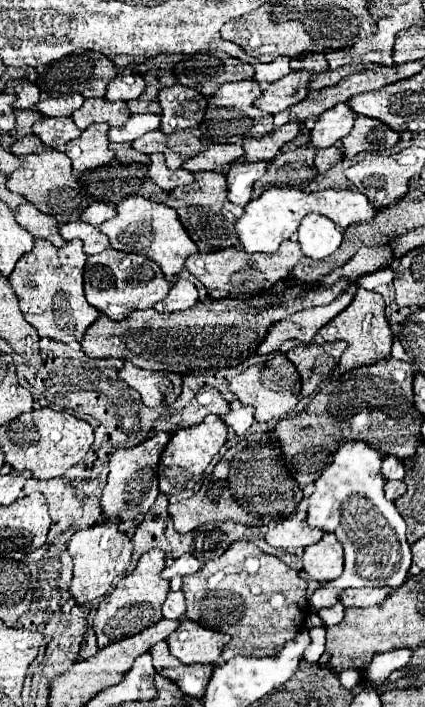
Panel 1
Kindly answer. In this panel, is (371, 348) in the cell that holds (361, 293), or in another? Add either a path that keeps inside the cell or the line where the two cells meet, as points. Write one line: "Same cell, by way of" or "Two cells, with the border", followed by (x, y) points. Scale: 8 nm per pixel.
Same cell, by way of (358, 339)

